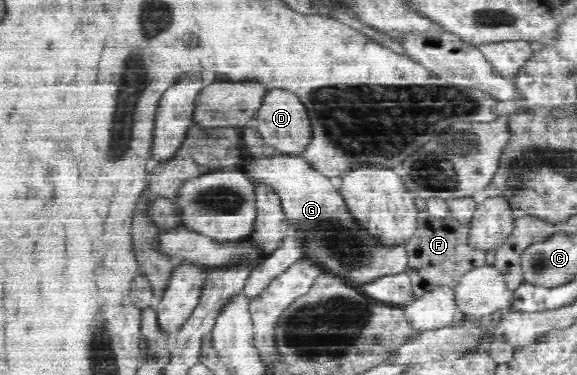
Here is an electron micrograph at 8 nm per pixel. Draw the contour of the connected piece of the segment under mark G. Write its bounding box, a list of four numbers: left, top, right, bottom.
[243,154,409,283]

